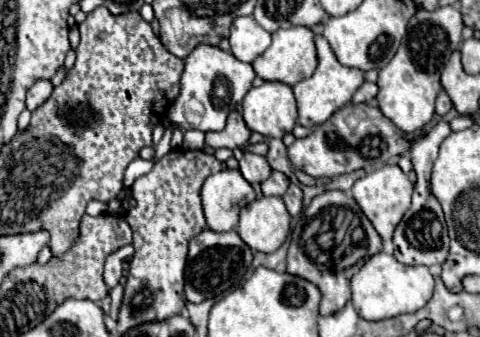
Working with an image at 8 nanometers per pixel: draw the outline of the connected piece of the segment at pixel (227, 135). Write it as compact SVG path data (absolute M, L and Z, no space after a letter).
M230 111L226 127L222 131L208 131L206 143L214 149L220 149L220 147L236 149L236 147L246 145L248 137L250 137L250 131L248 131L242 115L238 111Z

